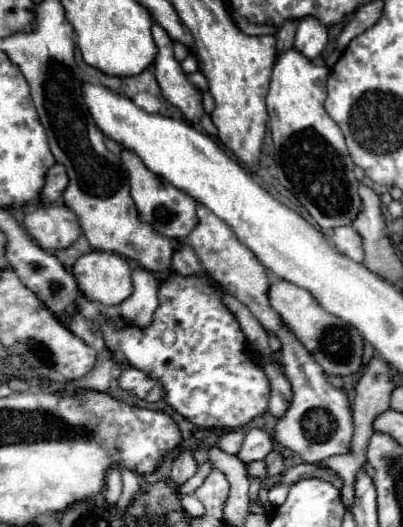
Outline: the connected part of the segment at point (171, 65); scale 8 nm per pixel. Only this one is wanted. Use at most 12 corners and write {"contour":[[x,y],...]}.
{"contour":[[152,23],[154,75],[162,97],[198,125],[202,95],[174,59],[172,39]]}

